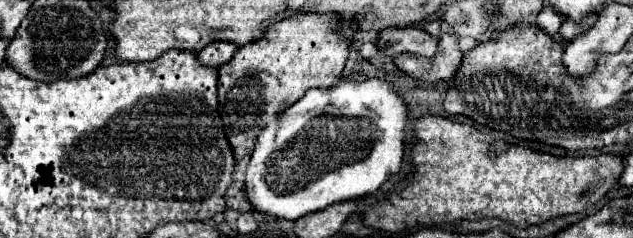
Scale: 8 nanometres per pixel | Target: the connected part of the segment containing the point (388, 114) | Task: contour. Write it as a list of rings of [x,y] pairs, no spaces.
[[[386,79],[342,81],[334,89],[310,89],[300,101],[268,123],[256,139],[246,171],[246,189],[252,207],[280,219],[296,221],[306,213],[322,211],[332,203],[376,193],[390,181],[388,177],[398,175],[404,163],[408,125],[410,117],[406,101],[398,87]]]

